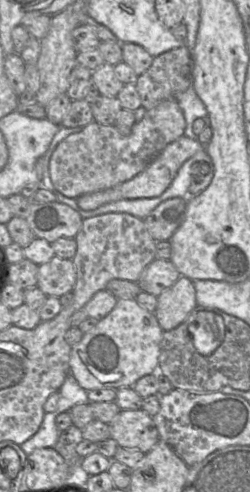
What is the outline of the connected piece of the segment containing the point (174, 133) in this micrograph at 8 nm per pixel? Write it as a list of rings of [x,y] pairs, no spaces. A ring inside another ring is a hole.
[[[168,99],[147,110],[143,119],[136,122],[129,135],[121,134],[114,125],[102,125],[95,121],[78,133],[70,134],[61,141],[50,158],[49,172],[54,187],[64,196],[78,197],[105,190],[128,181],[141,173],[170,143],[184,136],[186,121],[177,100]]]

